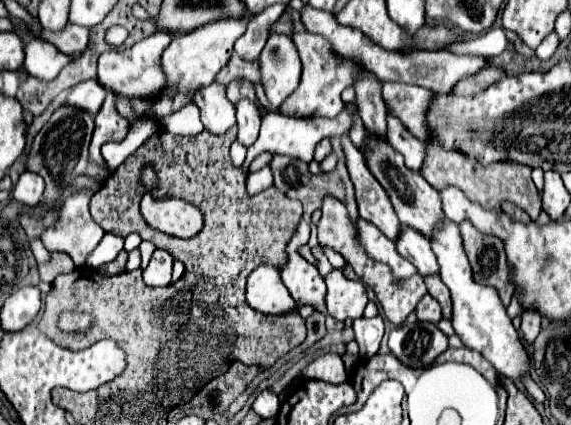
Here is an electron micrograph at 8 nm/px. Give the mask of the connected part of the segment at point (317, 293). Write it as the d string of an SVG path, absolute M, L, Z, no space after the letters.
M301 220L297 234L289 242L289 262L281 270L281 280L299 306L313 304L319 312L325 312L325 278L319 274L317 266L309 264L299 254L299 248L307 246L309 242L309 232L309 224Z

